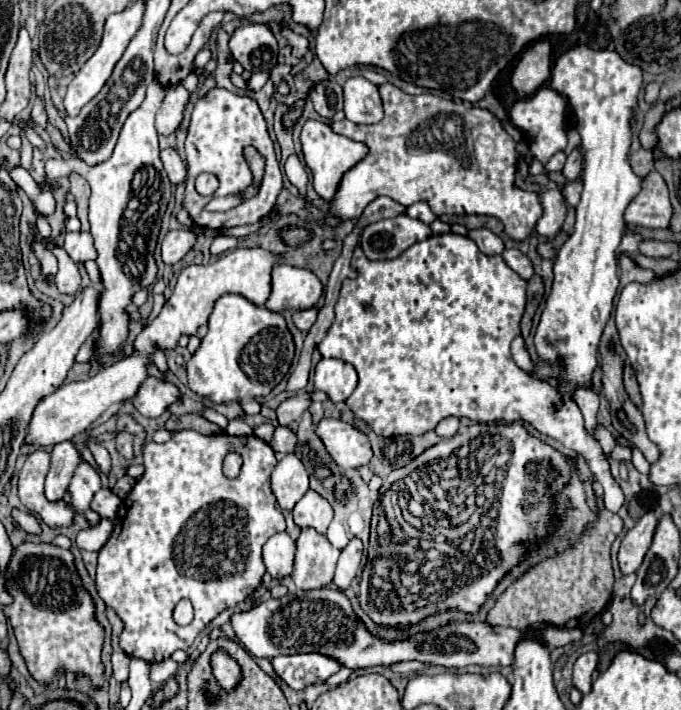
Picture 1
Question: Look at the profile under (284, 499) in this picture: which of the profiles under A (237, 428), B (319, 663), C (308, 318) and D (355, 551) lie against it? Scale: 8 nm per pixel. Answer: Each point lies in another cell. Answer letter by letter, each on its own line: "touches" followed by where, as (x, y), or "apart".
A: apart
B: apart
C: apart
D: apart

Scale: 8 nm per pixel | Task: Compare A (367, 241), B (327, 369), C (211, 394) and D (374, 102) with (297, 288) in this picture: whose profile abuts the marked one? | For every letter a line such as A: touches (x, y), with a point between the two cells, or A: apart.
A: apart
B: apart
C: touches (272, 310)
D: apart

